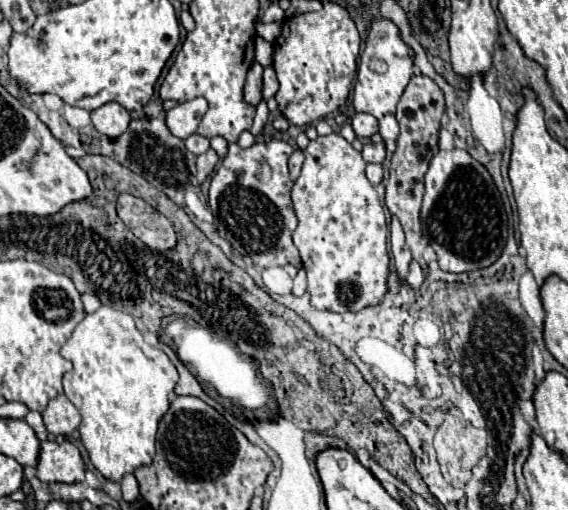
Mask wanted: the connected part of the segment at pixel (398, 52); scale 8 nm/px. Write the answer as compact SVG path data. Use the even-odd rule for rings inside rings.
M390 18L370 20L370 32L368 32L364 52L360 56L358 80L356 80L354 98L352 98L352 104L354 104L356 112L368 112L368 114L376 116L378 120L386 114L394 114L396 104L398 104L404 88L408 86L408 82L412 78L412 68L414 68L414 50L402 40L400 28ZM370 58L380 58L382 62L386 62L388 70L384 74L376 74L374 70L368 70Z

